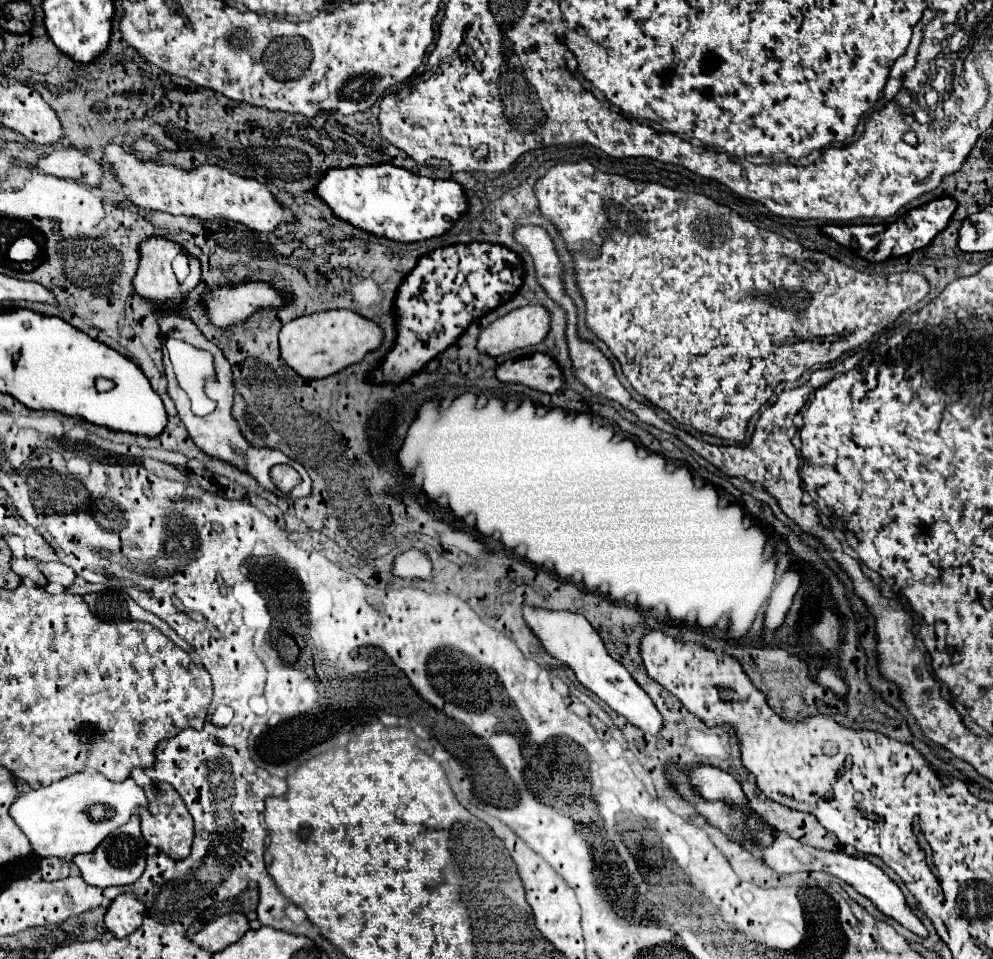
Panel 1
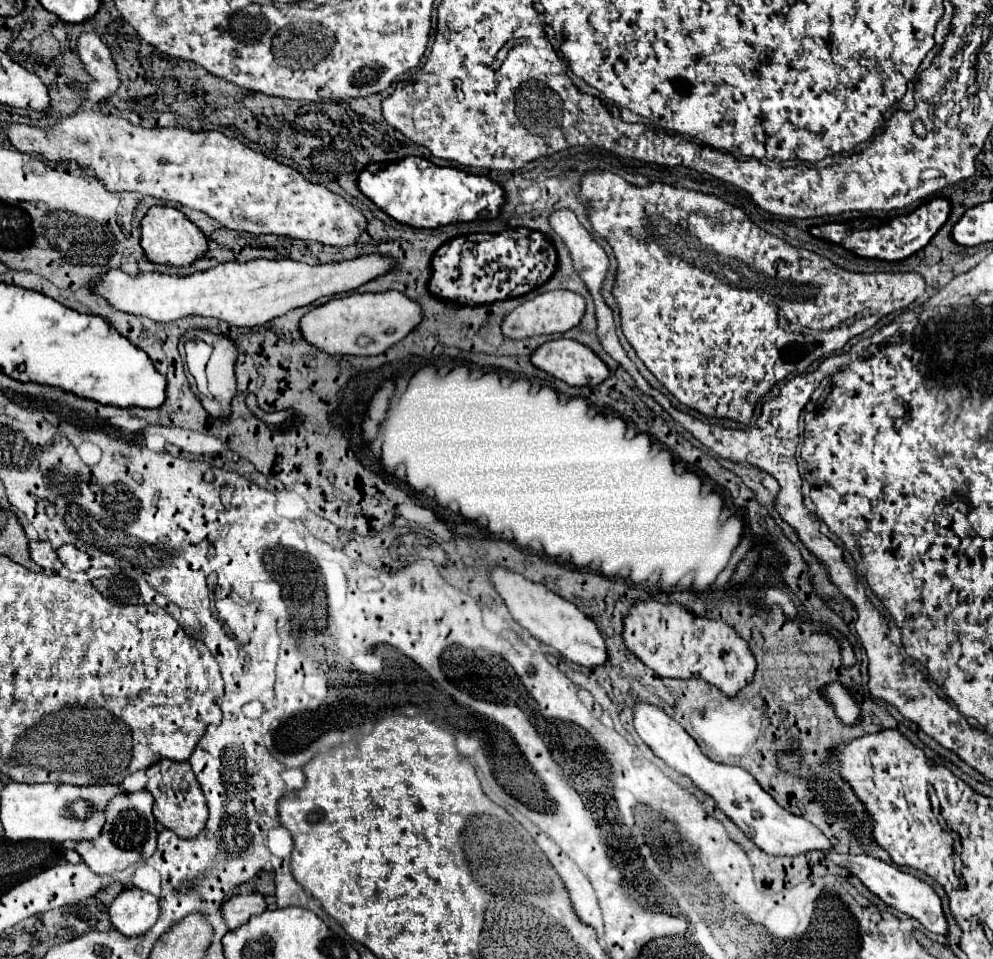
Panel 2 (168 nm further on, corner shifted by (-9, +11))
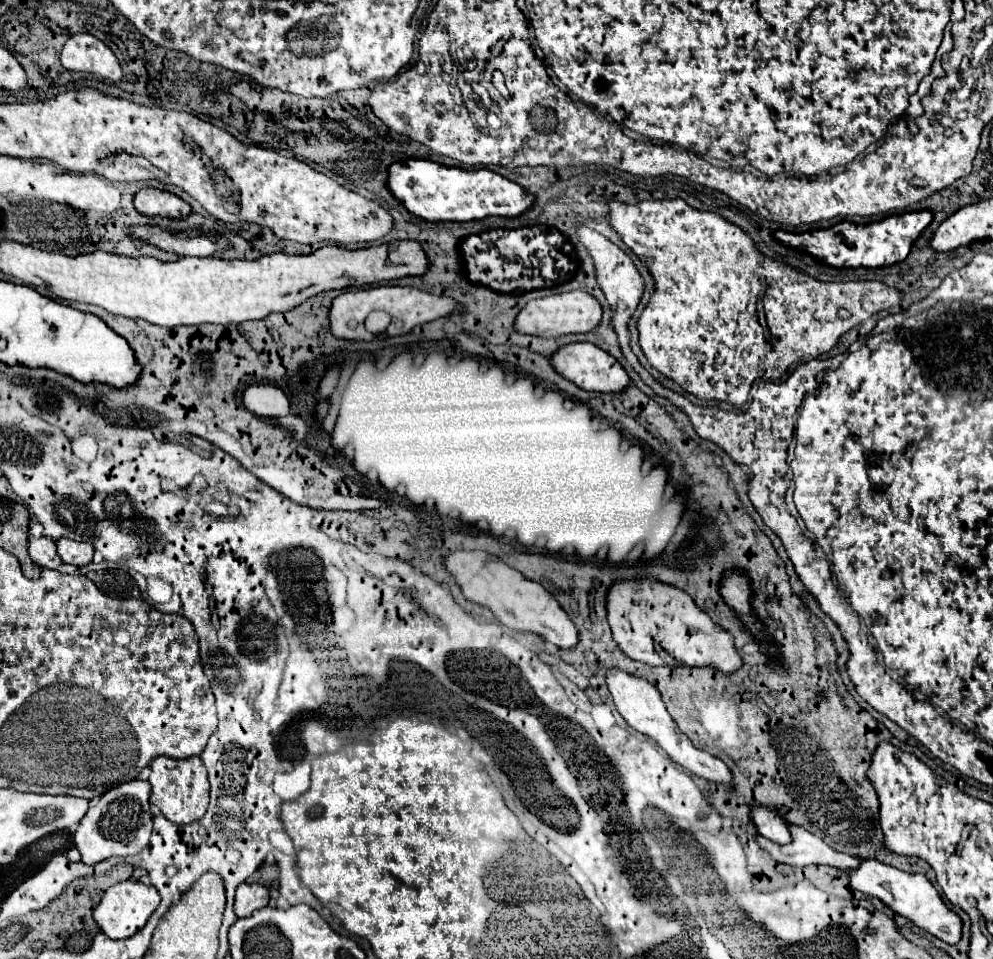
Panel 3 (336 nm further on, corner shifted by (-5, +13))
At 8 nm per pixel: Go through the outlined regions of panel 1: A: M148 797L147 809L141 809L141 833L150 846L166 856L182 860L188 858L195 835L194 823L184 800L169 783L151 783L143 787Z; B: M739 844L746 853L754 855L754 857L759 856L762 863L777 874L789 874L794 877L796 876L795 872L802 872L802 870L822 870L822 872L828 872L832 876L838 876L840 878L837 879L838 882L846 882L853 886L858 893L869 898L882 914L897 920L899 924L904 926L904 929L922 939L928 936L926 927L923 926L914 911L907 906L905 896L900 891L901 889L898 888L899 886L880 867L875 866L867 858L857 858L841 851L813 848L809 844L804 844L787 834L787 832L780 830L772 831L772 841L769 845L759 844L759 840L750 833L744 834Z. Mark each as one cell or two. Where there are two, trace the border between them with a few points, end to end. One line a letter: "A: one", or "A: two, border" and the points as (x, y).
A: one
B: one

